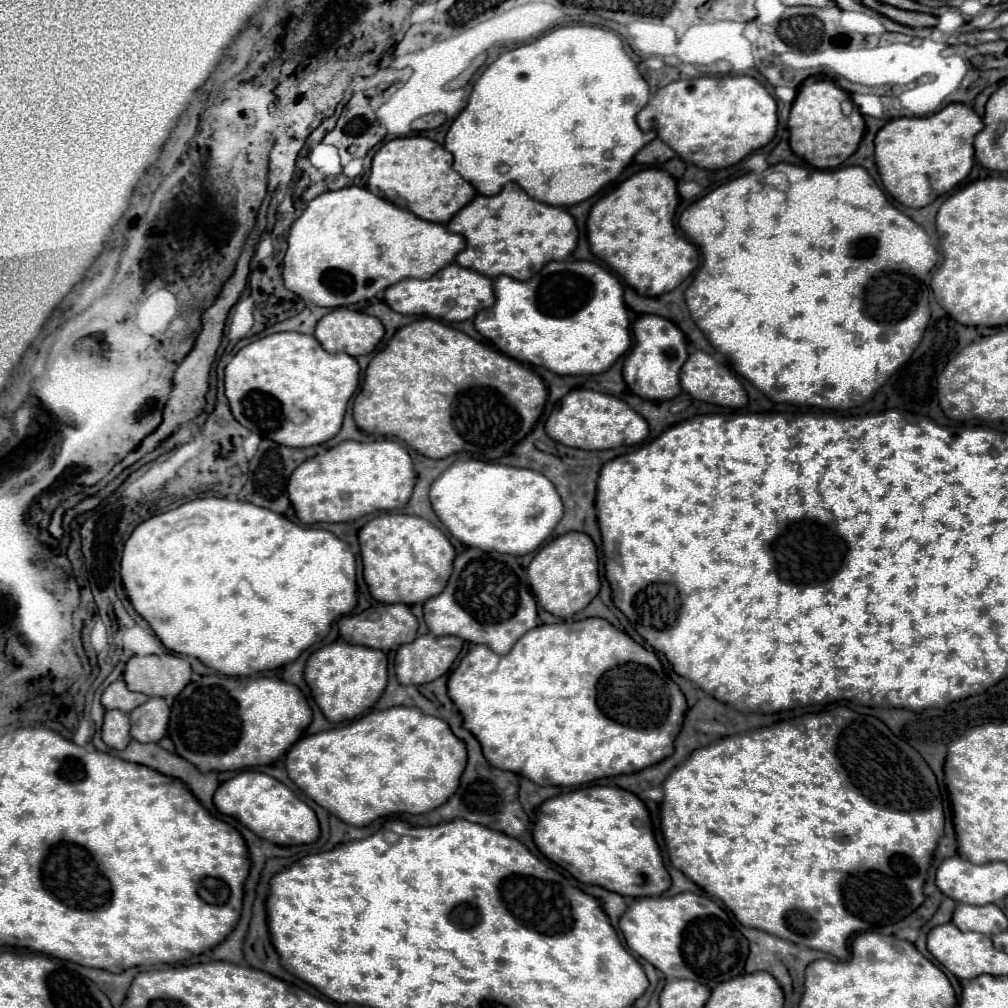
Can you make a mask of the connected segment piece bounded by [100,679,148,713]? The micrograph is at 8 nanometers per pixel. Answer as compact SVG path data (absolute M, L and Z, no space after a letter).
M116 679L114 683L110 683L104 693L102 693L102 707L104 709L120 709L124 713L130 713L132 709L136 709L138 705L142 705L148 697L144 693L134 693L130 689L126 689L126 683L122 679Z

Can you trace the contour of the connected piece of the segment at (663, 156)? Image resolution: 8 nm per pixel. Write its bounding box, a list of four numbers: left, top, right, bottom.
[636,139,674,167]

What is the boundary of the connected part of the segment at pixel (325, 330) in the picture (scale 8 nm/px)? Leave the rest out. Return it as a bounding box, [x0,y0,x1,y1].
[314,307,384,357]

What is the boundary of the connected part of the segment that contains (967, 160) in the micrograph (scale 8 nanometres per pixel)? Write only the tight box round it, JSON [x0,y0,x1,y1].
[874,103,982,207]

